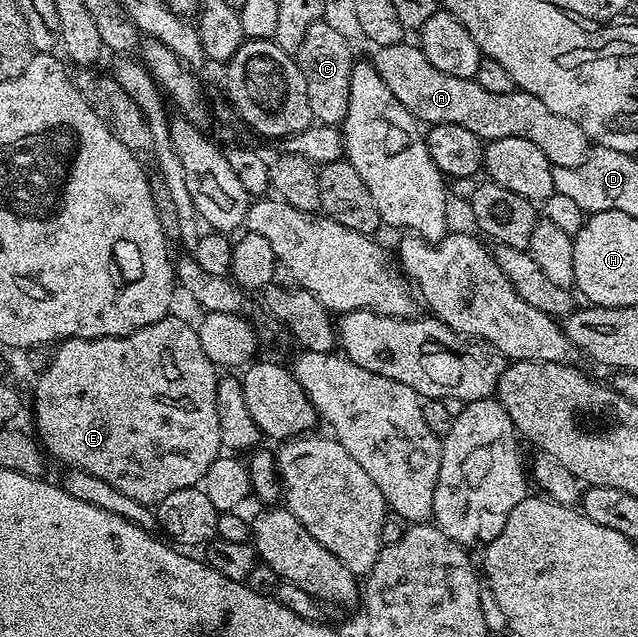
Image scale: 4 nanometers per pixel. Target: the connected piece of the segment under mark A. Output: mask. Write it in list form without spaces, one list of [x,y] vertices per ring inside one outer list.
[[[417,44],[379,45],[373,52],[372,64],[376,67],[380,79],[384,79],[384,83],[388,83],[388,91],[392,91],[392,95],[396,95],[396,99],[400,99],[400,103],[404,103],[404,107],[408,107],[411,115],[427,126],[464,127],[486,143],[496,139],[523,137],[536,143],[536,147],[540,147],[540,151],[544,151],[550,164],[555,167],[572,167],[573,169],[580,167],[591,151],[590,136],[582,130],[580,123],[572,123],[572,119],[564,119],[564,115],[556,115],[556,111],[548,111],[548,107],[544,107],[544,103],[540,99],[536,99],[536,95],[521,91],[508,95],[496,95],[493,91],[484,91],[484,87],[480,87],[480,83],[476,83],[471,78],[444,75],[444,71],[436,71],[436,67],[432,67],[432,63],[428,63],[428,59]]]

